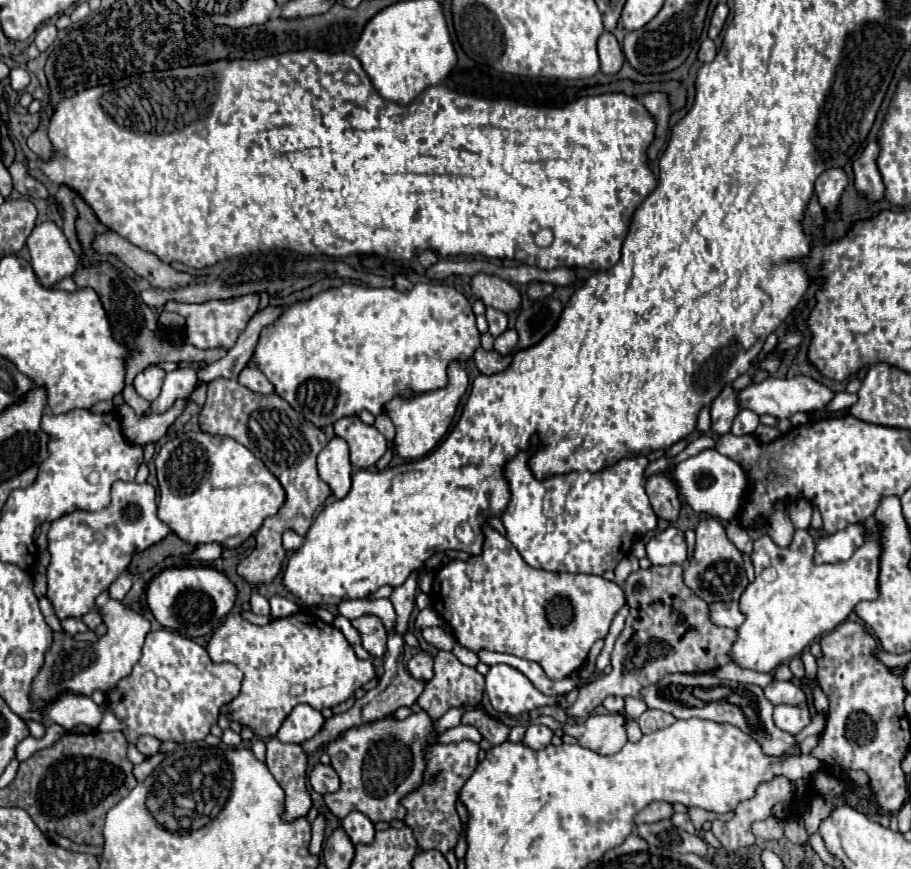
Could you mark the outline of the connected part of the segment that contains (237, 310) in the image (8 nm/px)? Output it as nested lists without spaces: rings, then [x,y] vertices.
[[[245,295],[237,299],[227,299],[227,301],[207,301],[201,305],[185,305],[177,301],[169,301],[165,309],[175,311],[187,319],[185,325],[185,341],[195,345],[197,349],[213,349],[213,347],[223,347],[231,349],[239,337],[239,333],[245,329],[249,319],[257,313],[259,305],[259,295]]]

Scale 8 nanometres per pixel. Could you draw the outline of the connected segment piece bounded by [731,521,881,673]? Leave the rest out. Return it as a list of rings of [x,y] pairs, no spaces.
[[[871,521],[871,525],[867,525],[867,541],[853,553],[849,561],[835,565],[815,565],[811,557],[813,551],[815,541],[804,529],[795,529],[793,543],[787,549],[778,547],[768,534],[753,543],[751,561],[755,567],[755,581],[747,585],[739,599],[739,609],[745,615],[745,621],[737,629],[737,639],[733,641],[731,647],[731,661],[741,669],[757,669],[757,673],[769,673],[777,669],[785,661],[791,661],[793,657],[801,655],[803,649],[809,647],[817,637],[833,631],[839,623],[843,623],[859,601],[877,599],[879,553],[881,553],[877,521]]]

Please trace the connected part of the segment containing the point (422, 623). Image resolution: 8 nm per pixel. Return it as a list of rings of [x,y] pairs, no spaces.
[[[425,607],[419,617],[416,617],[414,626],[418,630],[423,630],[425,627],[433,627],[433,625],[441,625],[443,619],[437,615],[437,611],[433,611],[433,607]]]

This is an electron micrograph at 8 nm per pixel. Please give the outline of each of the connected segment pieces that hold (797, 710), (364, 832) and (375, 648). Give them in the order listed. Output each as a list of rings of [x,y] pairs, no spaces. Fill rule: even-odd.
[[[777,705],[773,713],[775,725],[783,731],[789,731],[797,735],[801,729],[805,729],[811,723],[809,709],[807,707],[793,707],[793,705]]]
[[[351,811],[343,821],[341,827],[347,831],[347,835],[351,837],[351,841],[357,843],[371,843],[375,837],[375,829],[373,823],[369,821],[367,815],[359,813],[359,811]]]
[[[363,615],[353,621],[353,627],[359,629],[361,639],[363,639],[363,649],[371,657],[383,657],[385,655],[385,641],[387,641],[387,631],[383,627],[383,621],[375,615]]]

